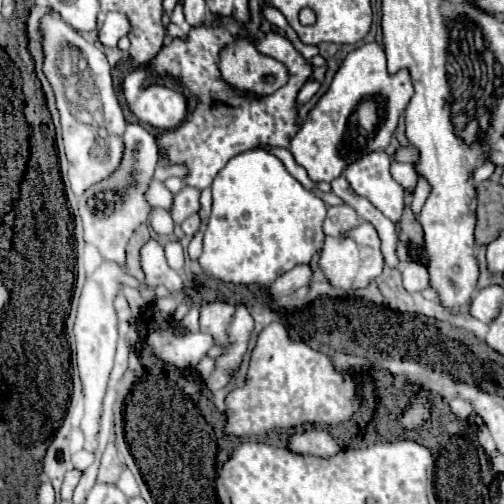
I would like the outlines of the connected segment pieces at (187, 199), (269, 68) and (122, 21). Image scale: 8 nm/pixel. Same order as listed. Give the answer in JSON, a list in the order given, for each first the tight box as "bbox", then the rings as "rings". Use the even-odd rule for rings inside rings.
[{"bbox":[172,186,200,224],"rings":[[[184,186],[176,196],[172,204],[172,218],[176,224],[184,222],[190,214],[200,210],[200,190],[192,186]]]},{"bbox":[218,34,288,96],"rings":[[[236,34],[234,36],[234,42],[224,46],[222,52],[220,52],[220,62],[218,62],[218,70],[220,70],[220,76],[222,80],[234,88],[234,90],[240,90],[244,94],[252,94],[252,96],[270,96],[274,94],[278,88],[282,88],[286,82],[288,82],[288,74],[284,70],[284,66],[264,54],[258,52],[256,44],[254,44],[254,38],[250,36],[242,36],[242,34]],[[264,74],[274,74],[276,76],[276,82],[272,86],[266,86],[262,76]]]},{"bbox":[98,12,130,48],"rings":[[[108,12],[104,16],[102,28],[98,30],[98,38],[100,38],[100,42],[104,46],[116,48],[118,38],[126,36],[128,32],[130,32],[130,20],[128,20],[128,16],[124,16],[120,12]]]}]

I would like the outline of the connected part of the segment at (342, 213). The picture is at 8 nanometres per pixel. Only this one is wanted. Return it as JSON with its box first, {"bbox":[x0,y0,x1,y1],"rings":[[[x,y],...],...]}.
{"bbox":[324,206,360,236],"rings":[[[328,206],[328,214],[324,220],[324,234],[328,236],[340,236],[344,234],[344,230],[350,230],[352,226],[356,226],[356,222],[360,222],[360,218],[356,216],[356,212],[346,206]]]}

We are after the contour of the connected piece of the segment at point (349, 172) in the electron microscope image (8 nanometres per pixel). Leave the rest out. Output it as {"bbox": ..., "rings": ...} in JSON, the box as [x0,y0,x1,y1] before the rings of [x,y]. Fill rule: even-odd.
{"bbox":[344,152,404,222],"rings":[[[372,152],[344,170],[344,178],[352,190],[368,198],[388,220],[400,222],[404,210],[404,190],[390,176],[390,156],[386,152]]]}

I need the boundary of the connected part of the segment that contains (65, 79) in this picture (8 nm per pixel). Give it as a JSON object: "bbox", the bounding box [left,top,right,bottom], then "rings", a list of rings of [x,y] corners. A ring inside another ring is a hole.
{"bbox":[40,14,126,192],"rings":[[[52,14],[40,18],[40,32],[44,52],[42,72],[54,90],[56,108],[60,112],[64,150],[70,164],[70,186],[74,192],[84,192],[118,170],[124,156],[122,134],[126,130],[126,120],[114,94],[110,66],[104,52],[86,42],[68,24],[60,22],[60,18],[52,18]]]}

